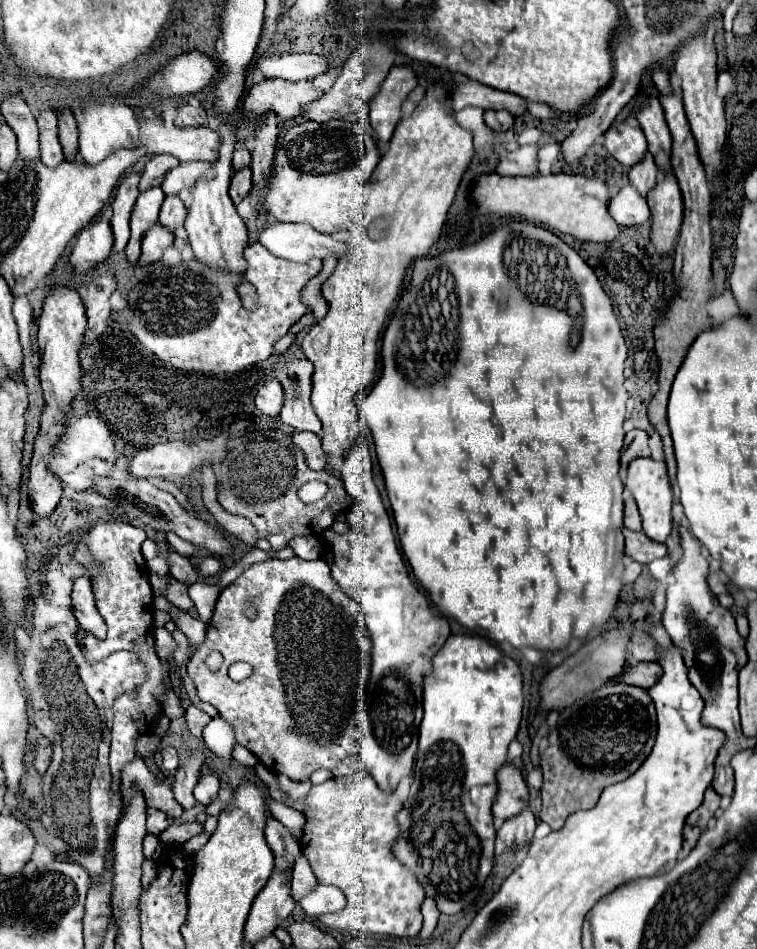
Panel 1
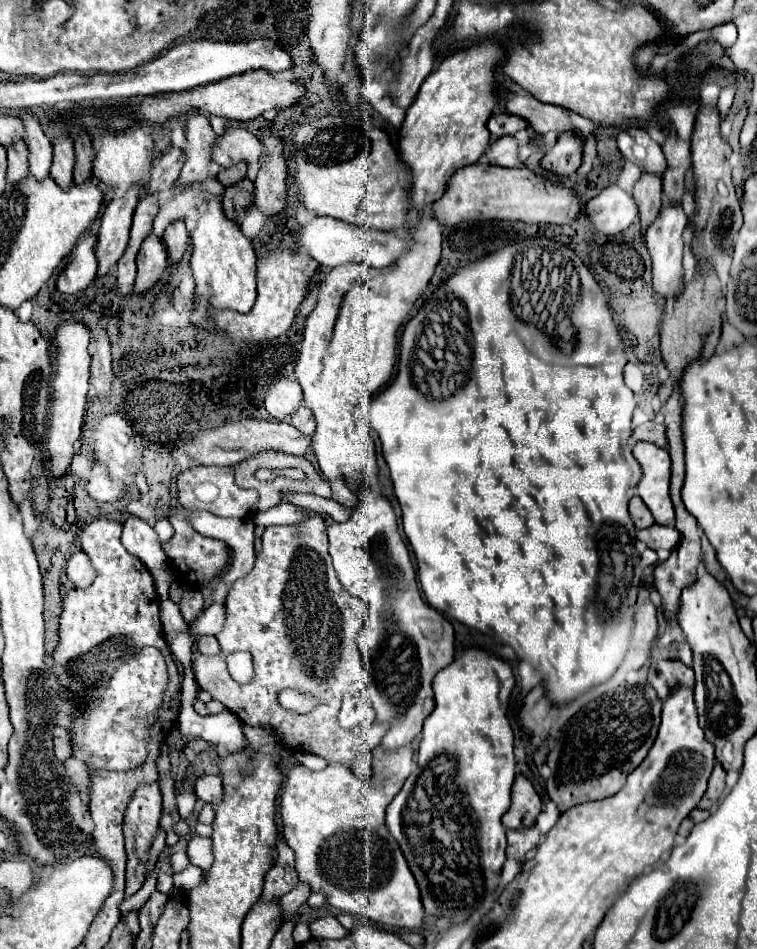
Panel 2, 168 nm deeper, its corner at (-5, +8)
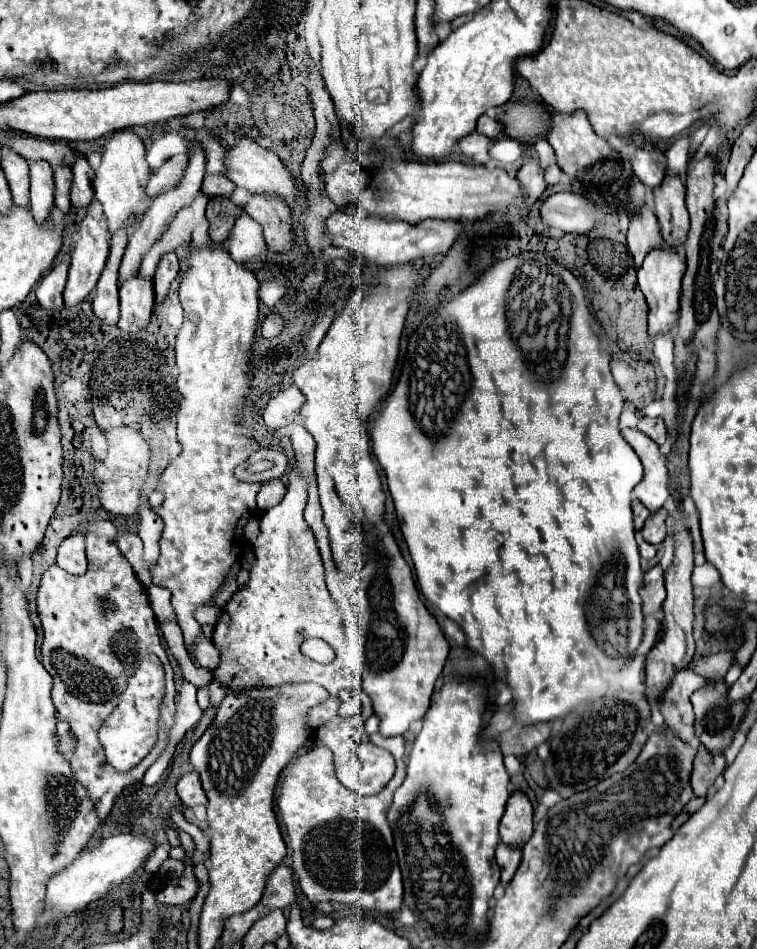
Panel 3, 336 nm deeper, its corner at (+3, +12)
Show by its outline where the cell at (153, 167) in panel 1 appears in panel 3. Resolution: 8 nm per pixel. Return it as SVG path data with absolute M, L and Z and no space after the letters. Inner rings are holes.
M179 154L169 158L159 170L155 170L147 184L147 194L155 198L159 192L165 192L165 188L175 188L179 184L179 176L183 176L183 168L187 168L187 154Z

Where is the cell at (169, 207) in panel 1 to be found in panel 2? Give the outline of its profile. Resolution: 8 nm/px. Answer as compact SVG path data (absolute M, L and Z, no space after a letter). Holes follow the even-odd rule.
M175 220L167 226L165 230L165 244L167 244L167 252L169 252L169 258L171 262L179 262L185 248L187 248L187 228L185 228L185 222L183 220Z

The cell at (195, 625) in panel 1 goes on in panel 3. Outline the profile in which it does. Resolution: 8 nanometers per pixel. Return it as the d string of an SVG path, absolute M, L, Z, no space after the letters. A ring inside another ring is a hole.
M199 638L197 640L197 644L195 644L195 658L207 670L213 670L219 664L219 652L217 652L215 644L211 640L207 640L207 638Z

